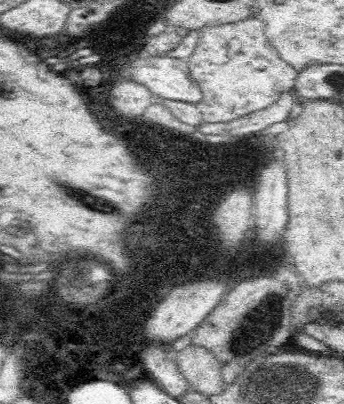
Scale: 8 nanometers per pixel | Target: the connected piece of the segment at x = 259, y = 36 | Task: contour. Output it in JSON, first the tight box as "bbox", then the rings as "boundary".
{"bbox":[187,17,297,124],"boundary":[[[248,17],[236,23],[224,24],[216,27],[199,28],[200,39],[192,58],[187,60],[187,65],[193,81],[203,94],[202,103],[195,105],[200,113],[201,122],[206,124],[230,123],[260,111],[274,103],[280,95],[296,87],[297,75],[290,67],[279,59],[278,54],[267,40],[262,19]]]}

